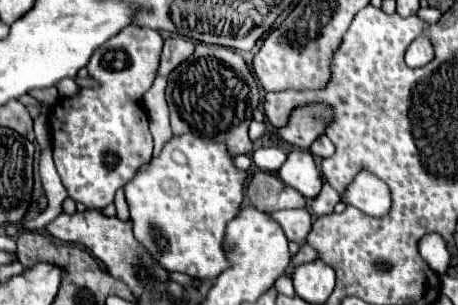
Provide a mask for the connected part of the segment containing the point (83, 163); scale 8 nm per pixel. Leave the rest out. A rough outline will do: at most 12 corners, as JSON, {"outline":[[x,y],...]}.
{"outline":[[127,26],[49,114],[69,196],[105,208],[151,160],[163,38]]}

